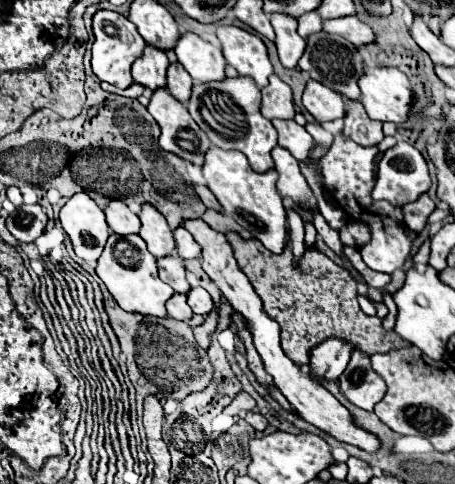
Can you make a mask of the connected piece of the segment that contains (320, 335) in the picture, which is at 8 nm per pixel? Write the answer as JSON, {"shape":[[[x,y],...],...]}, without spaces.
{"shape":[[[227,232],[225,236],[235,252],[239,268],[247,272],[249,282],[261,296],[265,314],[269,314],[269,318],[273,318],[281,326],[283,352],[299,366],[309,364],[313,346],[325,342],[331,336],[353,344],[367,356],[377,352],[385,354],[389,350],[411,346],[409,342],[401,340],[395,332],[387,334],[381,328],[381,320],[377,316],[367,316],[359,308],[357,282],[345,268],[337,266],[315,246],[307,248],[299,264],[295,264],[295,256],[289,242],[285,244],[285,252],[269,254],[257,238],[245,240],[237,232]]]}

